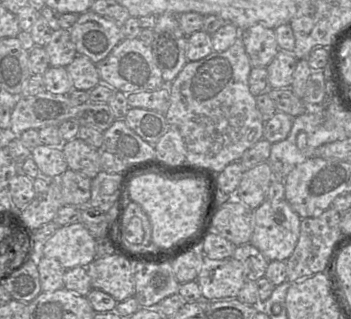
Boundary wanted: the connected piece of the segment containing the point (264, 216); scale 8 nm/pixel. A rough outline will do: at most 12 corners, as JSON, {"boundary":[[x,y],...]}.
{"boundary":[[285,199],[253,210],[249,243],[268,261],[286,261],[299,215]]}

